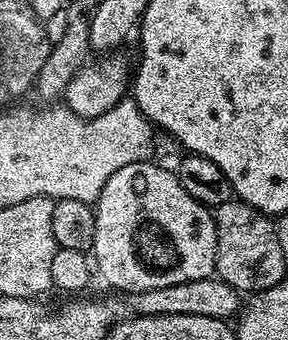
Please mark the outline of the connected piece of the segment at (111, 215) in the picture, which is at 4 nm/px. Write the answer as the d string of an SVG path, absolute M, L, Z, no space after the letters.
M139 161L135 165L127 165L117 170L104 189L101 190L98 200L93 204L95 209L95 225L97 226L97 234L93 238L93 264L103 275L103 280L107 284L112 284L119 292L130 294L132 292L144 292L145 290L157 290L165 286L177 286L177 282L197 282L197 278L205 278L206 276L215 275L215 251L217 250L217 234L215 233L215 218L212 209L206 208L201 202L194 200L187 191L185 186L181 186L178 175L174 171L171 172L167 168L162 168L156 162Z

